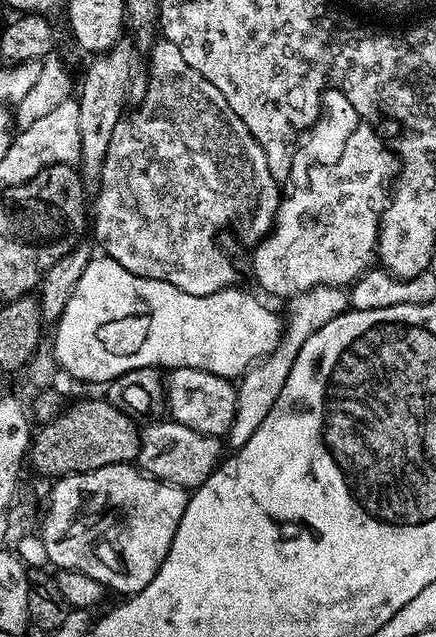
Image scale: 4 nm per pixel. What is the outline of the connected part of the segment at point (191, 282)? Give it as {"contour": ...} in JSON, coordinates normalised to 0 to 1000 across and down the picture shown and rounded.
{"contour":[[[376,60],[362,61],[342,77],[337,93],[342,93],[342,107],[337,105],[342,133],[333,151],[312,165],[314,177],[307,179],[305,190],[296,196],[291,196],[294,193],[284,196],[287,240],[280,245],[261,243],[257,246],[259,289],[236,290],[239,287],[234,287],[220,297],[220,300],[225,298],[222,328],[216,333],[211,328],[209,339],[211,344],[213,339],[222,344],[222,377],[232,381],[229,394],[264,411],[273,411],[273,418],[300,424],[300,430],[317,430],[321,435],[346,436],[356,441],[378,441],[388,447],[420,455],[422,460],[466,466],[532,451],[541,444],[544,427],[537,418],[523,402],[498,386],[498,370],[507,361],[534,358],[553,375],[573,383],[608,375],[624,363],[628,342],[635,339],[638,323],[644,319],[649,295],[622,273],[622,267],[612,261],[612,242],[603,235],[603,229],[594,229],[594,223],[585,223],[585,217],[576,210],[576,204],[567,204],[557,185],[548,185],[548,179],[539,179],[539,173],[530,173],[530,166],[521,166],[521,154],[511,154],[511,148],[502,148],[502,141],[493,141],[493,135],[484,129],[475,129],[475,122],[466,122],[466,116],[438,110],[438,104],[429,104],[429,97],[420,97],[420,85],[411,85],[411,72],[401,72],[401,66]]]}

